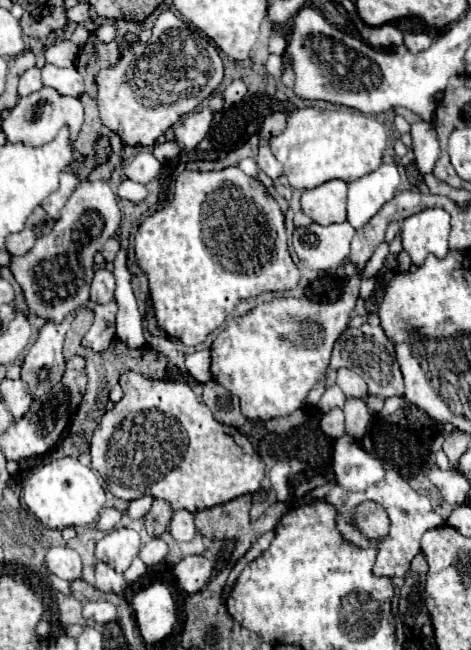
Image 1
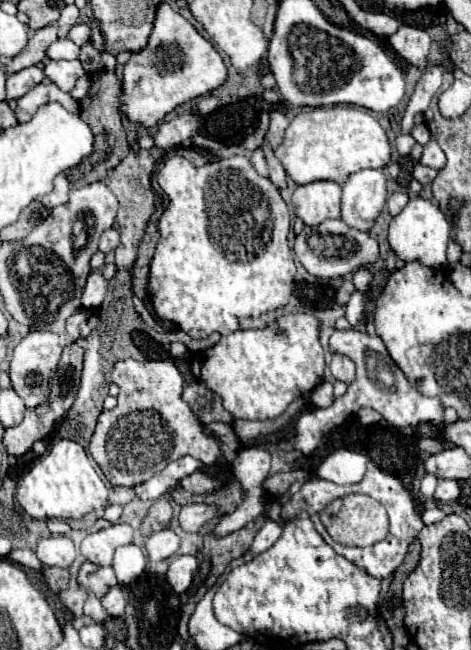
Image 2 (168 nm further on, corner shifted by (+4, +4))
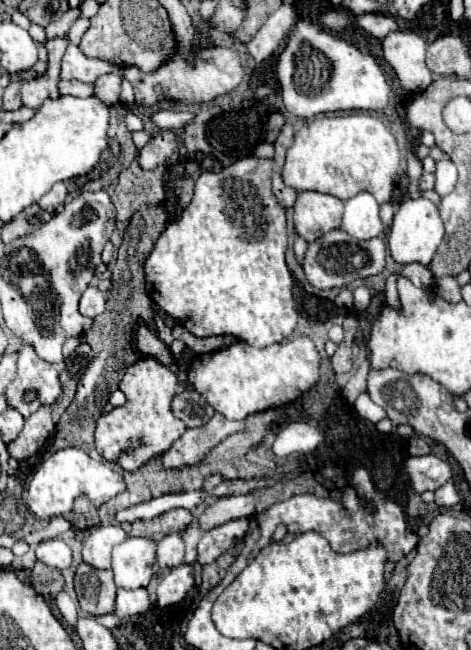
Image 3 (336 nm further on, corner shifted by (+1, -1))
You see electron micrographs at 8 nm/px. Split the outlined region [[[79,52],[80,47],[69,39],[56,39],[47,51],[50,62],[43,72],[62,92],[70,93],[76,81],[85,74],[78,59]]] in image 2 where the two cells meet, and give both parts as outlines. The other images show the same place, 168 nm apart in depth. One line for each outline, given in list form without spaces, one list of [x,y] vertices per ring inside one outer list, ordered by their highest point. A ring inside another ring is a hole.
[[[56,39],[50,45],[47,55],[51,60],[75,60],[78,59],[80,47],[69,39]]]
[[[79,59],[75,60],[51,60],[43,69],[45,76],[51,83],[56,84],[62,92],[70,93],[78,79],[85,74],[84,67]]]

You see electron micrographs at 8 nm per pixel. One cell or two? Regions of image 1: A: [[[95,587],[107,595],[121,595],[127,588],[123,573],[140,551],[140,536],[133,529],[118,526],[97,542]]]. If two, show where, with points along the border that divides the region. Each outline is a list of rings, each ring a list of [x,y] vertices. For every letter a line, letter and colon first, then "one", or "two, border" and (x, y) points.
A: two, border (98, 561), (103, 561), (122, 573)

